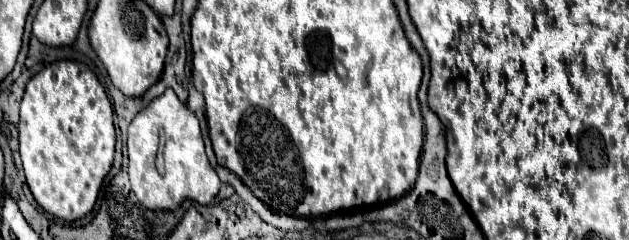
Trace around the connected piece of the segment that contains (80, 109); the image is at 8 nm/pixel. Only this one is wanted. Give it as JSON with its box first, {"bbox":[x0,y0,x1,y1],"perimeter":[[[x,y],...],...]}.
{"bbox":[20,61,114,221],"perimeter":[[[56,61],[34,75],[20,103],[20,157],[26,173],[26,183],[36,203],[50,215],[64,221],[76,221],[92,211],[104,177],[114,161],[114,123],[112,105],[96,75],[78,61]]]}

